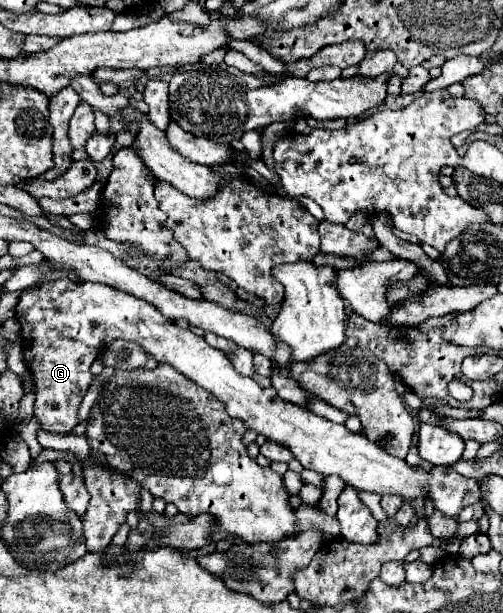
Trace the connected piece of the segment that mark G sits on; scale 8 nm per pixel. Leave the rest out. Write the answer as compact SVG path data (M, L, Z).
M68 278L44 283L38 288L23 290L17 302L17 320L21 324L21 344L25 364L35 384L35 416L43 430L69 434L79 424L79 404L93 380L91 364L111 340L131 340L147 350L157 362L171 364L201 388L223 400L229 416L239 418L247 428L257 430L269 440L279 440L291 448L303 468L319 474L337 474L357 490L379 494L399 494L403 498L431 496L437 510L445 516L457 516L463 506L481 500L479 484L473 478L463 478L451 468L435 466L429 474L411 468L405 460L387 454L363 434L355 434L345 424L335 424L301 406L285 402L273 388L261 388L253 378L241 376L227 356L209 346L189 328L167 320L153 304L127 296L107 284L73 282Z

